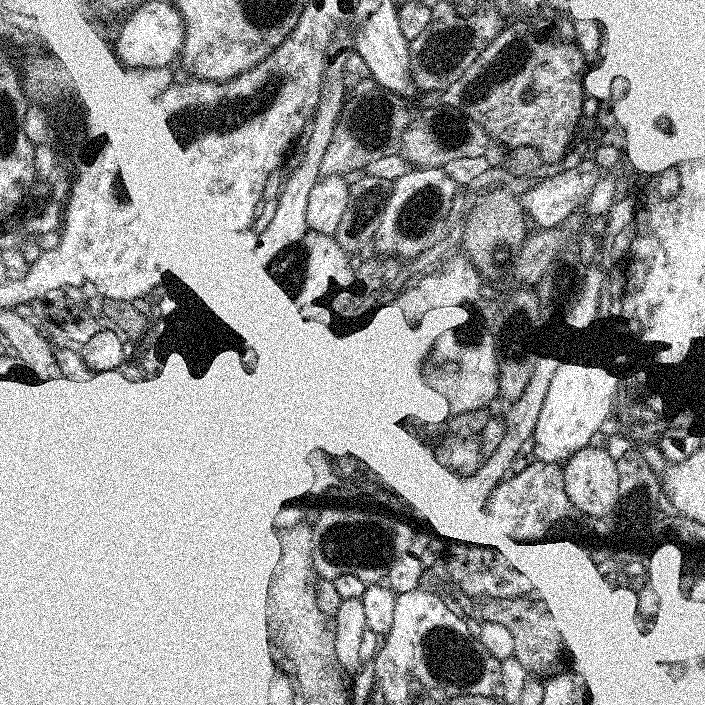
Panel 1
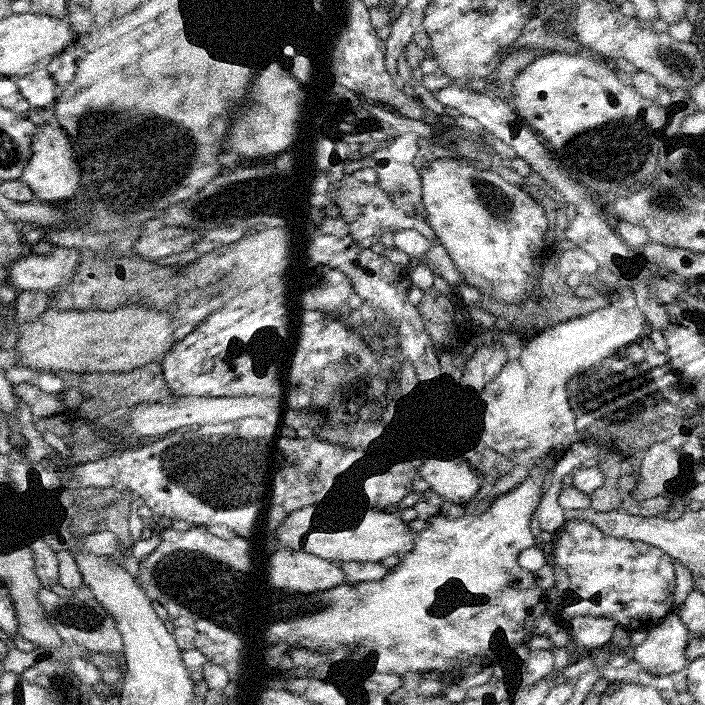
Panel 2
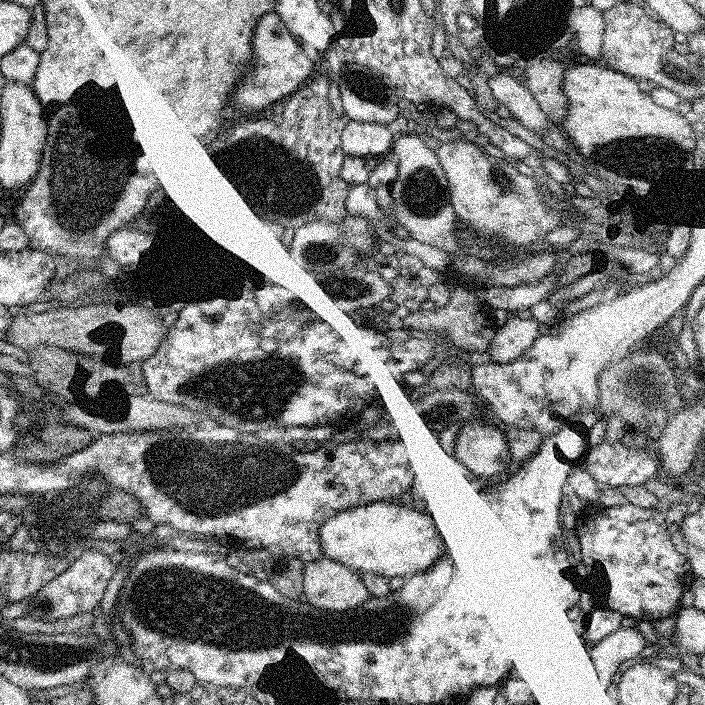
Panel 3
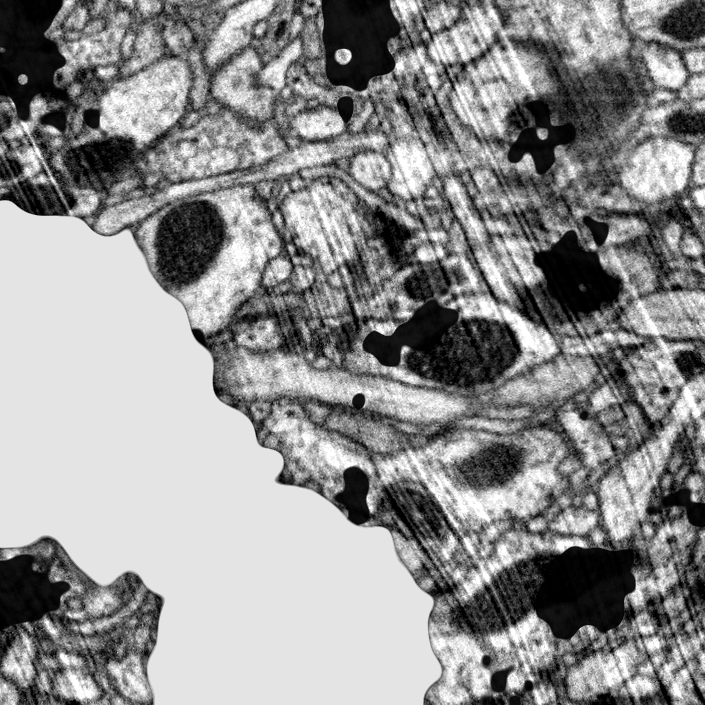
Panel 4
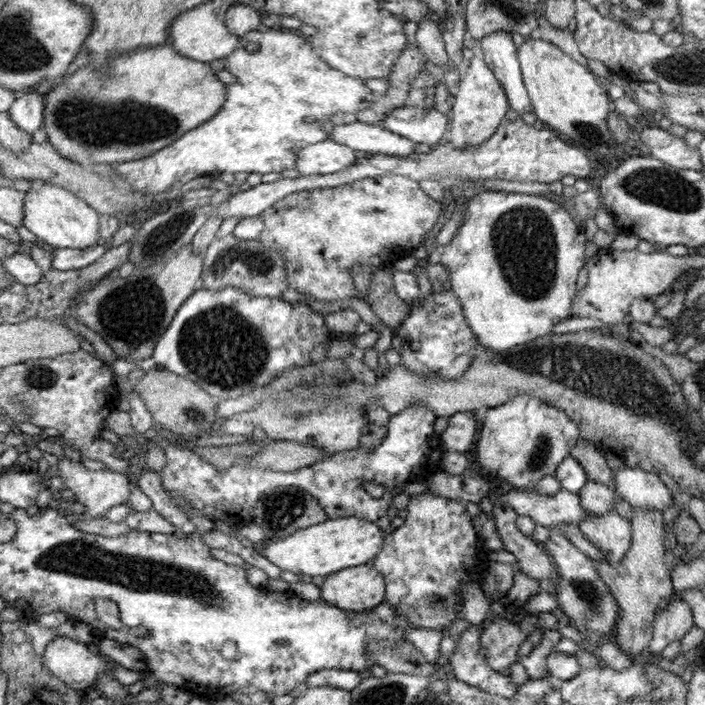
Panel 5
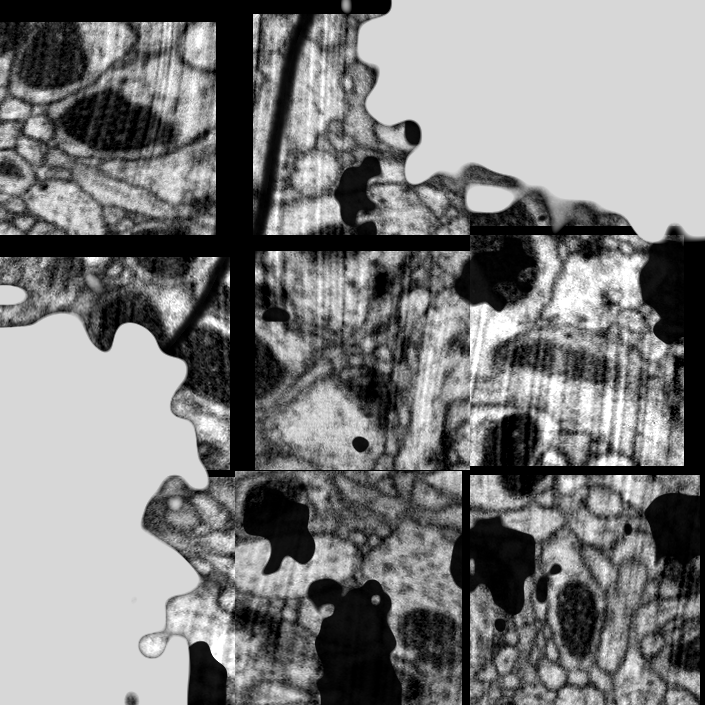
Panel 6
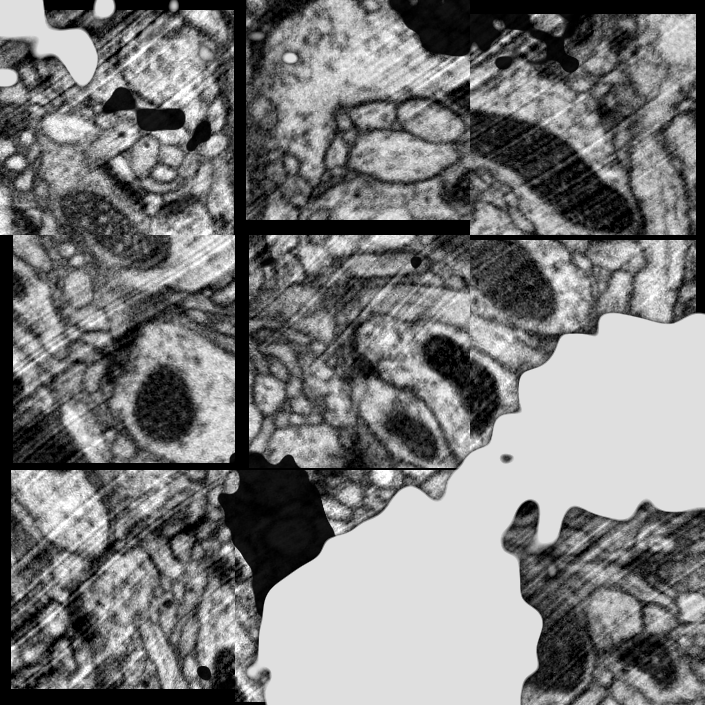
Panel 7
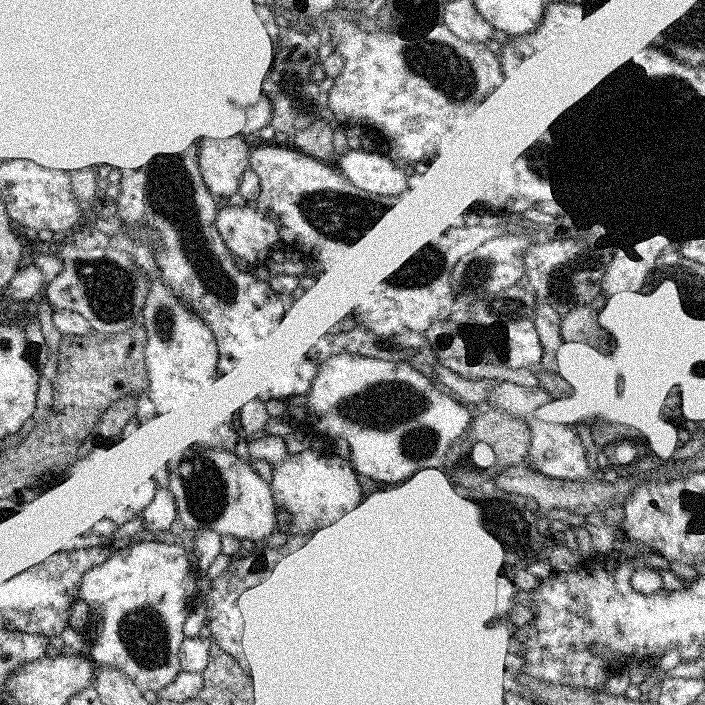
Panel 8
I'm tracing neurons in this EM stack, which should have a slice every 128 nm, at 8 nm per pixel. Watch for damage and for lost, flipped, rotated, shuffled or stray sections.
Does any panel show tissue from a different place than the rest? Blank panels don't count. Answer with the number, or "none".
none

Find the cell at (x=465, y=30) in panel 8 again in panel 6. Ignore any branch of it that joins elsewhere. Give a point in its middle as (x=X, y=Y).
(x=275, y=29)

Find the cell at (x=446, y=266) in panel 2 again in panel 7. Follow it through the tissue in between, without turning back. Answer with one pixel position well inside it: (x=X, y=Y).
(x=269, y=394)

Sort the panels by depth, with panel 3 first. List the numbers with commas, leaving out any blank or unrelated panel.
3, 2, 7, 4, 5, 6, 1, 8

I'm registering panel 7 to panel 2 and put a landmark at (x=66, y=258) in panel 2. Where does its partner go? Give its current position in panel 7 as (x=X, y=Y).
(x=631, y=548)

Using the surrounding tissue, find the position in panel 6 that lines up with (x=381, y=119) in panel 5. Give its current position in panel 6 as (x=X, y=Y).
(x=357, y=122)

